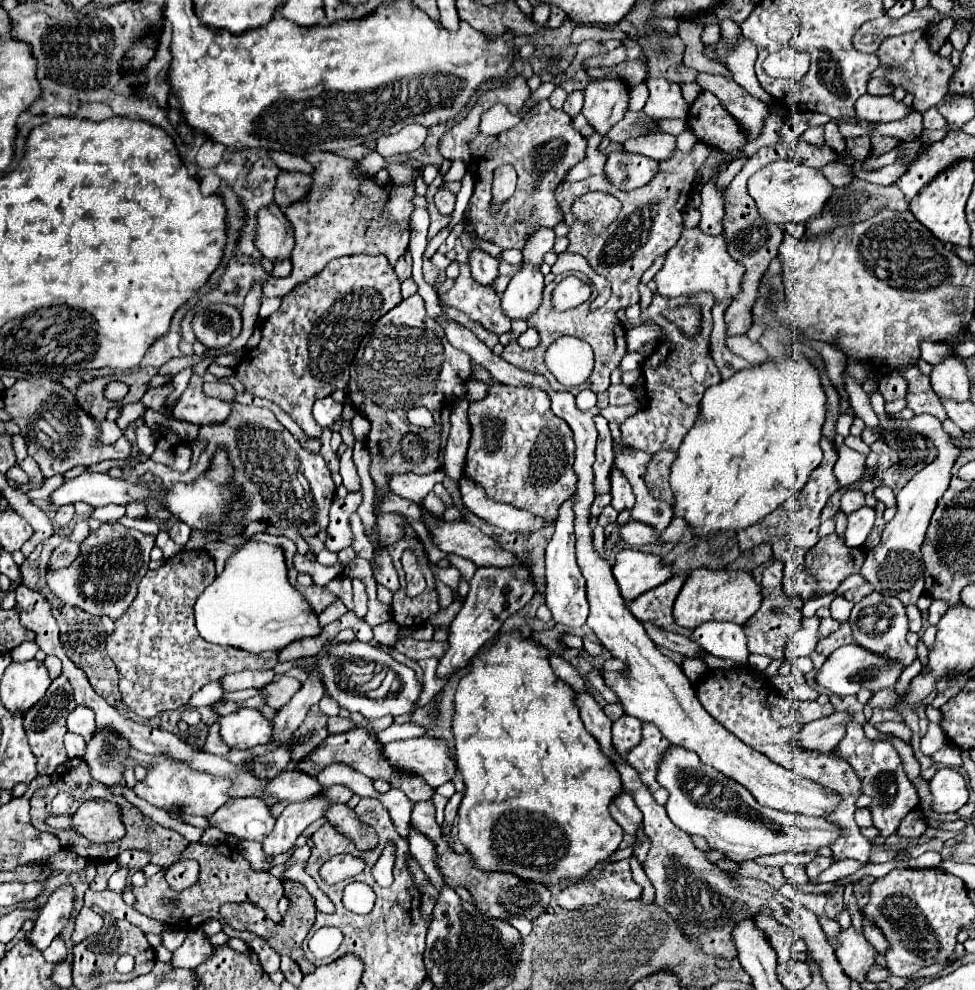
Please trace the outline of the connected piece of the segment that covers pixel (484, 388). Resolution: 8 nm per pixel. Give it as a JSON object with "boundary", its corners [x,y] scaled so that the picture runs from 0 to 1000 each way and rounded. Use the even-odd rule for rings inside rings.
{"boundary":[[[482,380],[480,382],[480,404],[490,406],[490,404],[496,404],[498,400],[501,400],[501,388]]]}

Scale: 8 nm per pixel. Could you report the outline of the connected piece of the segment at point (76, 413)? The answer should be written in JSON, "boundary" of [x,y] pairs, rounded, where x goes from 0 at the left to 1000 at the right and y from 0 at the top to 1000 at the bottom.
{"boundary":[[[51,382],[18,384],[10,394],[2,398],[4,414],[21,430],[23,440],[29,446],[29,459],[39,467],[45,483],[66,479],[76,471],[94,471],[105,465],[131,465],[135,446],[123,442],[115,451],[98,451],[101,426],[88,420],[76,404],[76,396]]]}

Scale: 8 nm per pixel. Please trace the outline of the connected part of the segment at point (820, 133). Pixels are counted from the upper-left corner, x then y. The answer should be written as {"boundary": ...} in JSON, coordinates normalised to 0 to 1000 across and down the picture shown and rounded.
{"boundary":[[[839,127],[839,129],[829,129],[823,139],[825,139],[827,143],[835,145],[835,147],[845,147],[845,145],[847,145],[847,143],[845,143],[845,129],[843,129],[843,127]]]}

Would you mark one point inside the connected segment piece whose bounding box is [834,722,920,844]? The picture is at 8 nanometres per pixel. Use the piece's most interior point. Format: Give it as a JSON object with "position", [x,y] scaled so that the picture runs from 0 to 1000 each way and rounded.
{"position":[903,776]}

